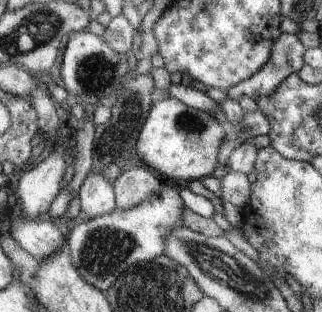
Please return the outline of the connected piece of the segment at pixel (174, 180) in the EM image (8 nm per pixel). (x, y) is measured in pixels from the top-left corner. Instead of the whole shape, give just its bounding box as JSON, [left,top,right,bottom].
[134,96,227,186]

